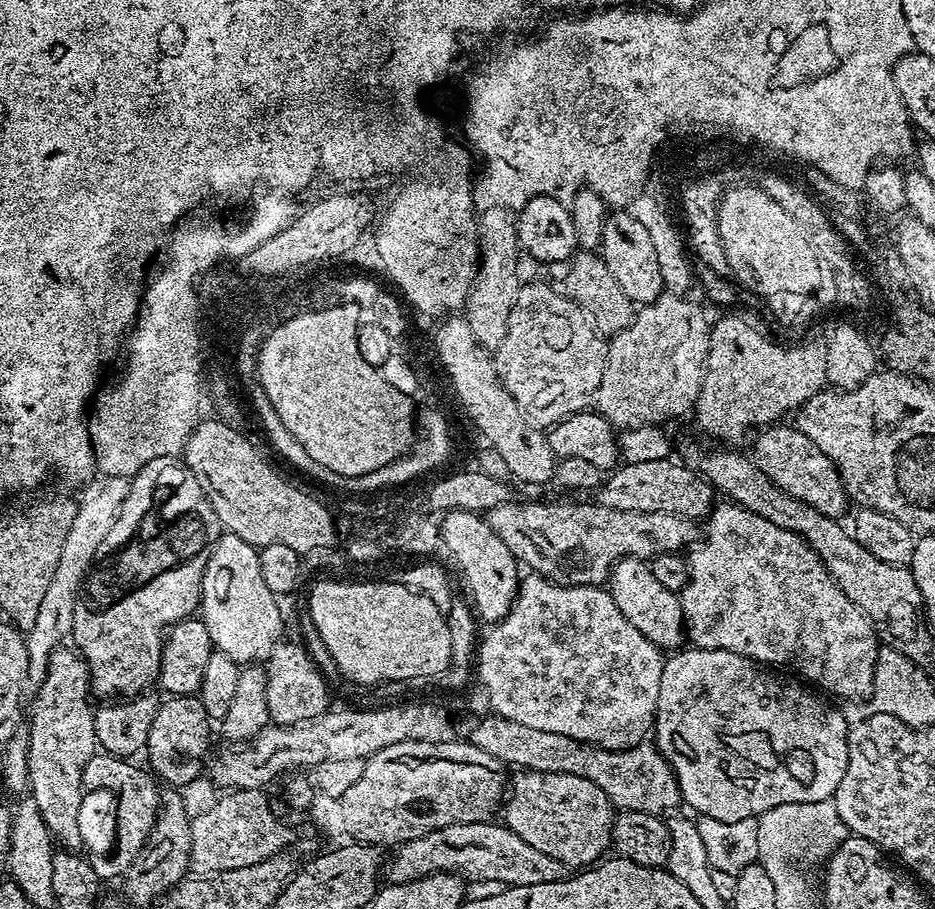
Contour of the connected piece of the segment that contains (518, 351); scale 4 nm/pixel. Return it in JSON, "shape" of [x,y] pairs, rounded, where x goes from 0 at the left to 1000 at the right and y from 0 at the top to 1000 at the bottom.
{"shape":[[[561,311],[545,345],[544,366],[533,384],[533,408],[539,426],[572,466],[594,469],[615,453],[626,452],[641,432],[652,397],[652,383],[650,387],[646,374],[649,373],[637,364],[633,349],[602,320],[594,321],[586,312]]]}

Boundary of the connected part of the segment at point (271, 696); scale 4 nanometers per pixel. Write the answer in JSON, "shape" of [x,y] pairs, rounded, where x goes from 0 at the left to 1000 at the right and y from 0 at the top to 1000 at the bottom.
{"shape":[[[296,708],[284,727],[284,777],[287,791],[292,798],[327,796],[352,782],[351,752],[338,736],[334,722],[321,708]]]}

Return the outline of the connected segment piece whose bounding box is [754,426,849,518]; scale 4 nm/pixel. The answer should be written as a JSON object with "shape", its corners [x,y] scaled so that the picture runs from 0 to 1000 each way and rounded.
{"shape":[[[821,469],[812,476],[814,480],[809,484],[806,496],[809,512],[817,518],[819,526],[824,526],[826,532],[831,532],[850,550],[862,552],[884,568],[902,569],[902,563],[907,559],[908,542],[894,509],[883,504],[883,499],[879,499],[879,495],[875,495],[875,491],[871,491],[871,486],[866,486],[866,482],[862,482],[855,471],[834,470],[839,469]]]}

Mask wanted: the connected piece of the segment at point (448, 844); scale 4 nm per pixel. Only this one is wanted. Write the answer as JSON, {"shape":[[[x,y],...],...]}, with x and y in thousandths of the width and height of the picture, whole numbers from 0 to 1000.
{"shape":[[[535,904],[477,909],[446,924],[425,928],[420,937],[424,938],[419,947],[413,950],[415,972],[443,970],[470,959],[482,960],[501,970],[519,968],[530,972],[526,975],[576,975],[579,970],[601,970],[610,963],[607,952],[597,948],[597,944],[588,944],[588,939],[580,939],[580,935],[571,935],[567,926],[558,926],[554,917]]]}

